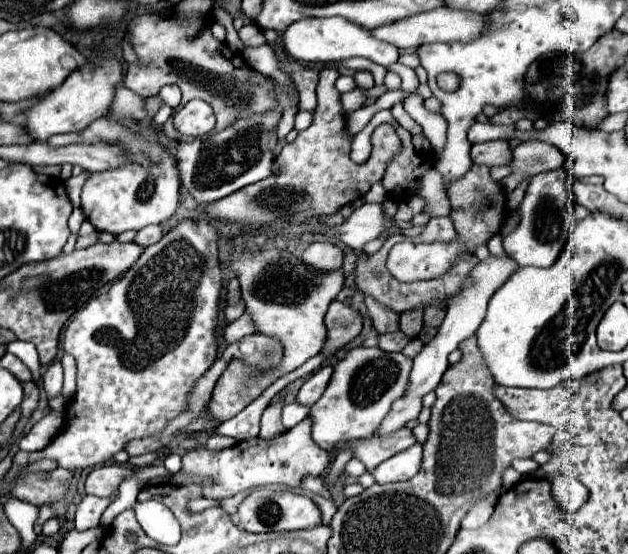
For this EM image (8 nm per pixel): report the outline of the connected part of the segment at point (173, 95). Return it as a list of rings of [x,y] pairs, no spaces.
[[[166,85],[160,90],[160,98],[164,100],[164,104],[176,108],[180,104],[180,88],[176,85]]]

